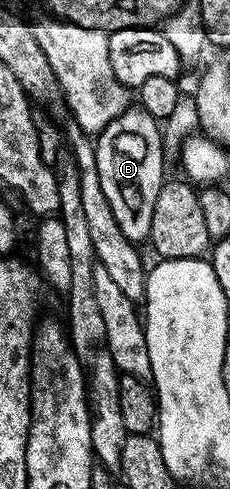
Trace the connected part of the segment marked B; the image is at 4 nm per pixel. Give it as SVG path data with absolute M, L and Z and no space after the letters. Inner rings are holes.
M140 107L130 108L128 113L115 119L95 139L99 187L111 203L111 211L119 229L134 243L149 241L151 219L155 215L155 199L167 180L167 160L162 141L162 126Z

